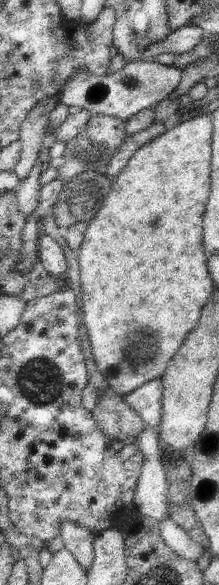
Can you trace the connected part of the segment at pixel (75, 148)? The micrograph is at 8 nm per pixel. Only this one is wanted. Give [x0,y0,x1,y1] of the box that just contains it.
[57,115,127,182]

